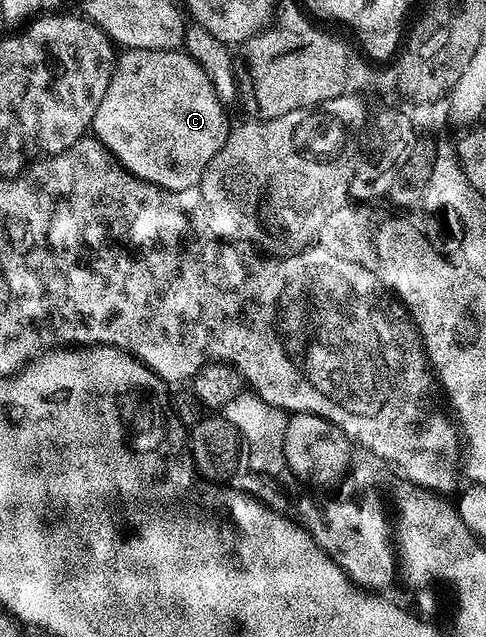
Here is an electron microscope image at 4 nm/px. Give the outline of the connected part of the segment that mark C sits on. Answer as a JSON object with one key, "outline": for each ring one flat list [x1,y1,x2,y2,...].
{"outline":[[127,48,120,53,117,59,117,67,113,69,113,77,107,86,107,94,103,94,103,102,99,102,99,110,95,110,91,132,96,139,100,140,105,149,109,151,110,156,135,178,151,182,155,186,165,188,169,192,182,192,188,188,196,188,200,185,211,158,215,158,215,154,219,154,219,150,225,145,225,140,229,137,231,131,231,123,229,124,228,118,225,117,225,112,227,112,226,105,222,104,221,99,215,94,215,90,211,86,211,78,207,78,203,66,199,66,199,62,191,59,184,50,171,48,164,48,163,50]]}

